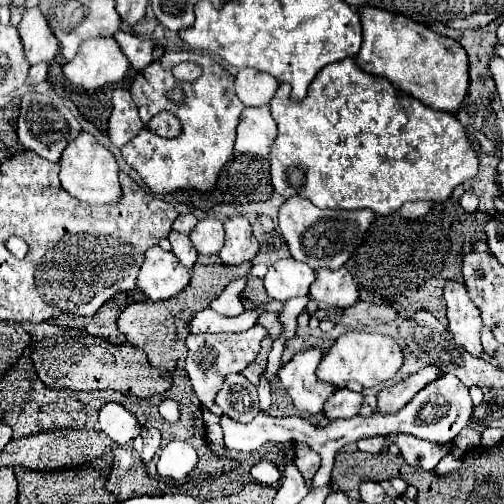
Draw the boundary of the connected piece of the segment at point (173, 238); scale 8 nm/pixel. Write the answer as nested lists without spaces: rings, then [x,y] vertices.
[[[173,231],[171,235],[167,235],[167,239],[171,241],[171,251],[177,255],[177,259],[181,261],[181,265],[187,267],[187,269],[191,269],[195,265],[195,261],[197,261],[197,251],[191,245],[189,237],[183,235],[183,233],[175,233]]]

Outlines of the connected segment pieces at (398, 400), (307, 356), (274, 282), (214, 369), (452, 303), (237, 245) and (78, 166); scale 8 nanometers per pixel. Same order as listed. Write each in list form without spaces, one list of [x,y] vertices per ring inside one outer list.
[[[431,365],[431,367],[419,369],[417,373],[409,375],[407,379],[403,379],[391,387],[385,387],[383,391],[379,391],[377,411],[397,413],[399,409],[403,409],[403,405],[407,405],[419,393],[419,389],[423,389],[423,385],[429,385],[431,381],[435,381],[435,377],[439,377],[439,373],[443,373],[443,371]]]
[[[311,347],[297,353],[279,371],[279,379],[293,399],[293,405],[301,411],[323,413],[323,405],[335,393],[333,385],[327,385],[315,377],[315,369],[323,357],[323,351]]]
[[[289,257],[271,265],[263,281],[271,299],[287,301],[309,293],[309,287],[315,281],[315,271],[307,263],[299,263]]]
[[[253,325],[247,331],[241,333],[199,333],[187,337],[187,375],[191,379],[193,391],[199,397],[201,405],[211,409],[215,405],[215,395],[219,391],[219,385],[223,385],[225,377],[229,373],[241,373],[259,353],[259,343],[267,335],[267,329],[263,325]]]
[[[447,281],[443,297],[447,303],[447,321],[449,321],[449,331],[453,333],[453,341],[471,355],[479,357],[483,353],[479,341],[479,331],[483,327],[483,321],[479,317],[479,309],[469,299],[465,285],[457,281]]]
[[[233,215],[225,223],[225,245],[219,257],[225,265],[239,265],[243,261],[253,261],[259,251],[259,241],[251,233],[251,225],[243,215]]]
[[[81,131],[75,141],[67,145],[61,157],[61,173],[59,173],[61,185],[67,193],[71,193],[75,199],[91,205],[105,205],[119,201],[121,185],[119,185],[119,165],[113,157],[113,153],[103,147],[91,133]]]

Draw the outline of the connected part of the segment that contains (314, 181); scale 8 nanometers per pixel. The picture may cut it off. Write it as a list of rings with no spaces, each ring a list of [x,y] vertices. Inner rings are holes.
[[[345,59],[341,63],[327,65],[323,71],[319,71],[317,77],[313,79],[311,87],[309,87],[309,95],[303,101],[299,101],[299,103],[291,101],[289,85],[281,83],[277,93],[271,99],[271,115],[273,115],[273,119],[277,121],[277,127],[279,127],[277,137],[273,141],[273,147],[271,147],[271,153],[269,153],[271,155],[271,185],[273,185],[273,189],[285,199],[295,197],[295,195],[305,197],[319,209],[349,209],[349,211],[351,209],[371,209],[377,215],[391,215],[407,201],[431,199],[431,201],[444,202],[445,199],[449,199],[451,191],[459,183],[463,183],[465,179],[471,179],[471,177],[477,175],[479,159],[477,159],[475,151],[471,149],[471,145],[467,141],[467,135],[465,135],[465,129],[461,127],[461,123],[457,121],[455,115],[443,113],[443,111],[433,111],[431,107],[427,107],[415,97],[411,97],[409,93],[403,93],[403,91],[395,89],[387,79],[365,73],[355,63],[355,59]]]

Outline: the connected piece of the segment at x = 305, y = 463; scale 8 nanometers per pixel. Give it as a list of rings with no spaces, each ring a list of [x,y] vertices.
[[[297,445],[295,465],[305,479],[313,479],[313,475],[319,469],[319,455],[309,445]]]

